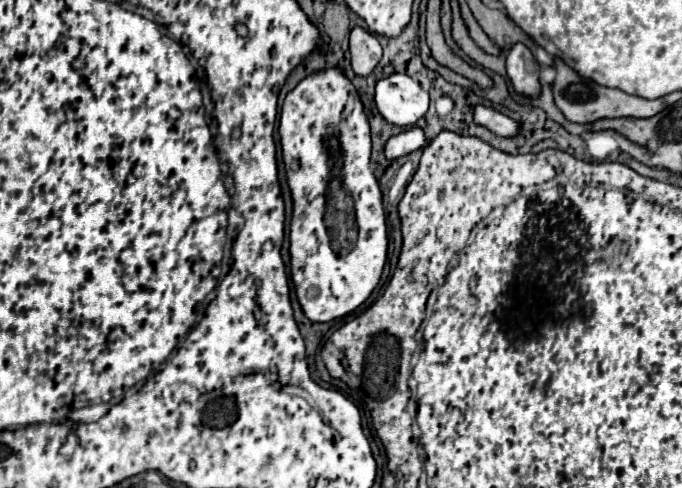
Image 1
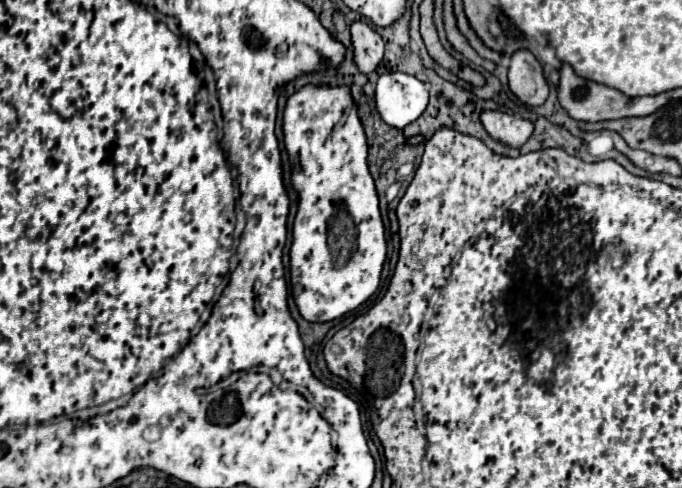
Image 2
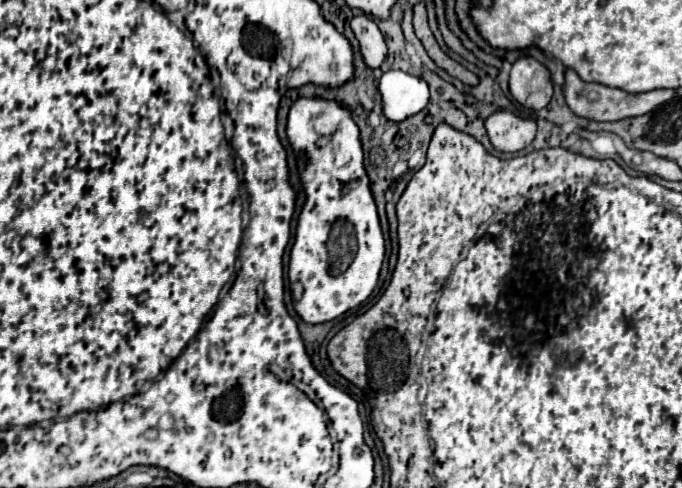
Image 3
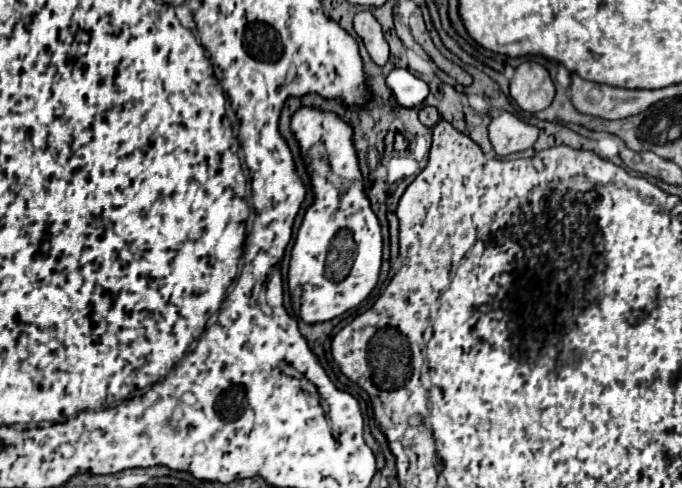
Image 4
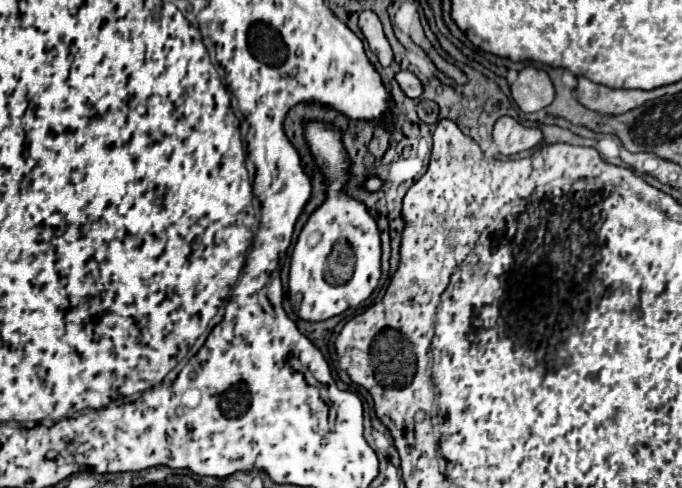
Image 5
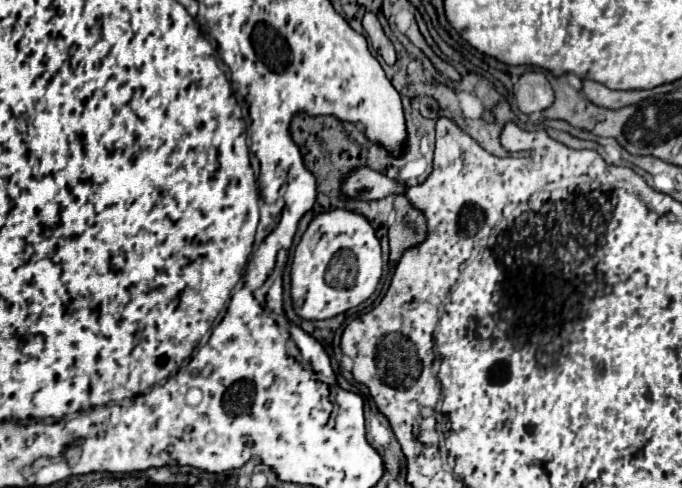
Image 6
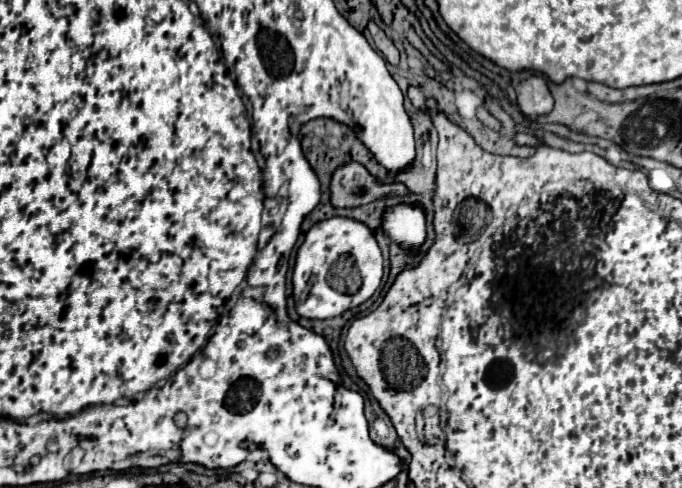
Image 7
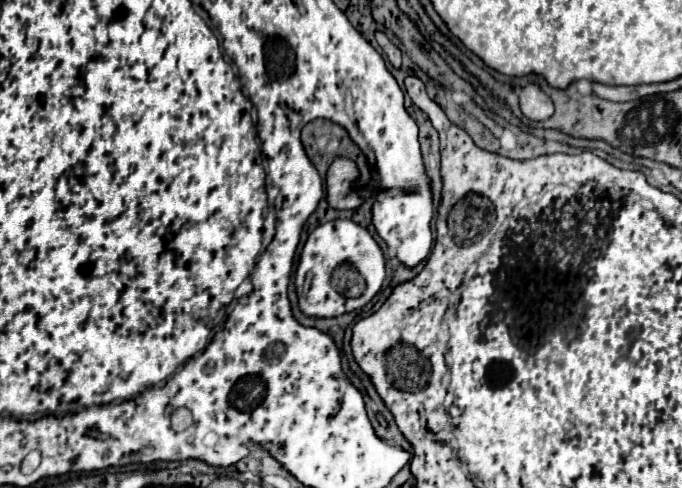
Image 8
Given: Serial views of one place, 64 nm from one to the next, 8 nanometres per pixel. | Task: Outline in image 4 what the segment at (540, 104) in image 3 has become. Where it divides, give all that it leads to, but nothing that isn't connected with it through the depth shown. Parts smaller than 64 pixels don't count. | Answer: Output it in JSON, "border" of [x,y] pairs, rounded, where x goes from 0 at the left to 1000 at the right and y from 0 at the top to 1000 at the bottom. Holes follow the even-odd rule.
{"border":[[[765,127],[748,168],[748,197],[771,230],[792,230],[812,205],[812,172],[789,127]]]}

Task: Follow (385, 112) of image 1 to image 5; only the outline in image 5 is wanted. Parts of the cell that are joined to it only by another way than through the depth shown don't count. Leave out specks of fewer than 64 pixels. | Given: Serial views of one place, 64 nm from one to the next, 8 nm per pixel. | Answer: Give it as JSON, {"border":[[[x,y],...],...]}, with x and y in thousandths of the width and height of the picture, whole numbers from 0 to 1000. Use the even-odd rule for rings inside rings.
{"border":[[[587,143],[587,148],[581,150],[579,162],[587,172],[587,180],[589,180],[589,189],[598,197],[598,201],[604,201],[604,205],[613,205],[616,197],[619,197],[619,168],[604,152],[604,148],[598,148],[598,143]]]}

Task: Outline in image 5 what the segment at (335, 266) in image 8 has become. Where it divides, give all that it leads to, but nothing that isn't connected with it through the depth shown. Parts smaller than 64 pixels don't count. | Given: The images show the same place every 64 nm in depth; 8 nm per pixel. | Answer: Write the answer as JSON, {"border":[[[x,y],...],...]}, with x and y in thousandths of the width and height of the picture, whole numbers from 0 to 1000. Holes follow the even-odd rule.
{"border":[[[446,246],[446,287],[455,303],[455,316],[463,324],[472,357],[478,361],[475,365],[478,406],[469,418],[469,426],[463,426],[455,439],[452,455],[446,459],[446,467],[434,492],[434,504],[428,516],[428,537],[425,537],[422,586],[425,586],[425,619],[428,619],[431,639],[443,656],[469,660],[469,656],[481,656],[487,648],[496,648],[516,627],[525,627],[554,586],[554,574],[557,574],[557,471],[551,463],[551,451],[543,443],[537,418],[525,414],[510,393],[504,393],[504,381],[513,369],[516,332],[510,324],[504,295],[501,295],[501,270],[487,262],[478,250]]]}

